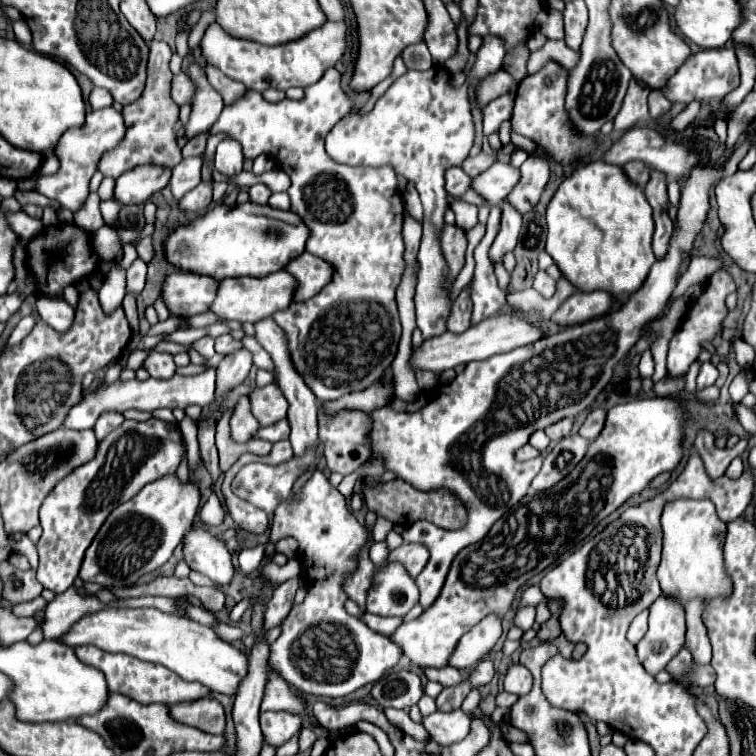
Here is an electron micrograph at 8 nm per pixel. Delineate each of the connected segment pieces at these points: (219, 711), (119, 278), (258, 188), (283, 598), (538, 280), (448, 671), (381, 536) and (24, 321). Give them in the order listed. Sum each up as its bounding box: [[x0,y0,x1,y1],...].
[[169,698,225,734],[99,268,125,314],[249,184,271,204],[263,578,299,630],[533,270,555,298],[425,666,463,686],[371,518,393,542],[4,315,35,349]]

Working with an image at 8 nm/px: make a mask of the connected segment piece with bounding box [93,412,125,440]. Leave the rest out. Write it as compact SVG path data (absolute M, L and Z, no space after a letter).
M111 412L111 414L101 414L101 418L97 420L97 424L95 424L95 434L97 434L97 438L99 440L103 440L111 430L115 430L119 424L123 424L123 416L121 414L115 414L115 412Z

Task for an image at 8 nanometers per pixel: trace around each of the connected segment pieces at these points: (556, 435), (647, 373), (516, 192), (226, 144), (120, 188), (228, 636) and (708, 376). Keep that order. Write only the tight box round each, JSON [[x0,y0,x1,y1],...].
[[545,418,573,442],[638,349,654,378],[509,152,549,212],[215,138,243,176],[113,166,171,204],[213,622,243,642],[697,362,719,390]]

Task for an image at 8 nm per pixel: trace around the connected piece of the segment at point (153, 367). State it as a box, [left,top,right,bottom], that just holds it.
[143,352,177,380]

